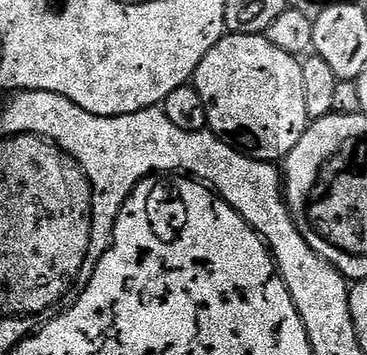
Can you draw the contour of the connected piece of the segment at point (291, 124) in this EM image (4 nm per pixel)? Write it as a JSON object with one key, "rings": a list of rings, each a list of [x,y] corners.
{"rings":[[[225,33],[202,57],[194,76],[198,97],[206,105],[207,130],[263,163],[279,164],[287,159],[310,122],[300,64],[297,56],[271,43],[267,34]]]}

